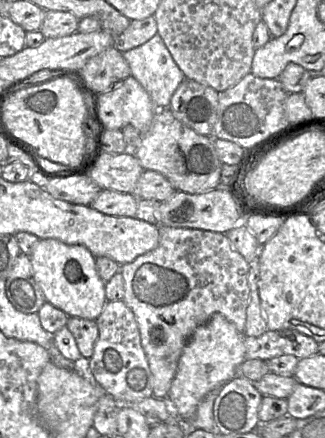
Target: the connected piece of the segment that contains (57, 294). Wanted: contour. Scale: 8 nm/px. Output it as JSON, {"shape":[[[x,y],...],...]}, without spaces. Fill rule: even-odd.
{"shape":[[[40,239],[29,256],[33,279],[44,293],[45,299],[68,317],[96,320],[107,302],[105,282],[95,267],[95,257],[82,245],[67,245],[57,239]]]}

